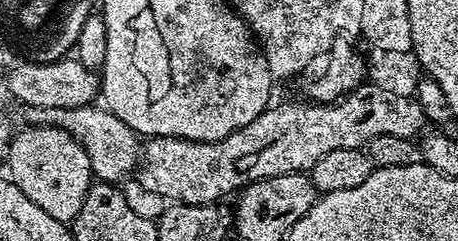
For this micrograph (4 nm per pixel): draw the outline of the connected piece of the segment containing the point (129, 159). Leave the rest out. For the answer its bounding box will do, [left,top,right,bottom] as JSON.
[23,105,141,184]

